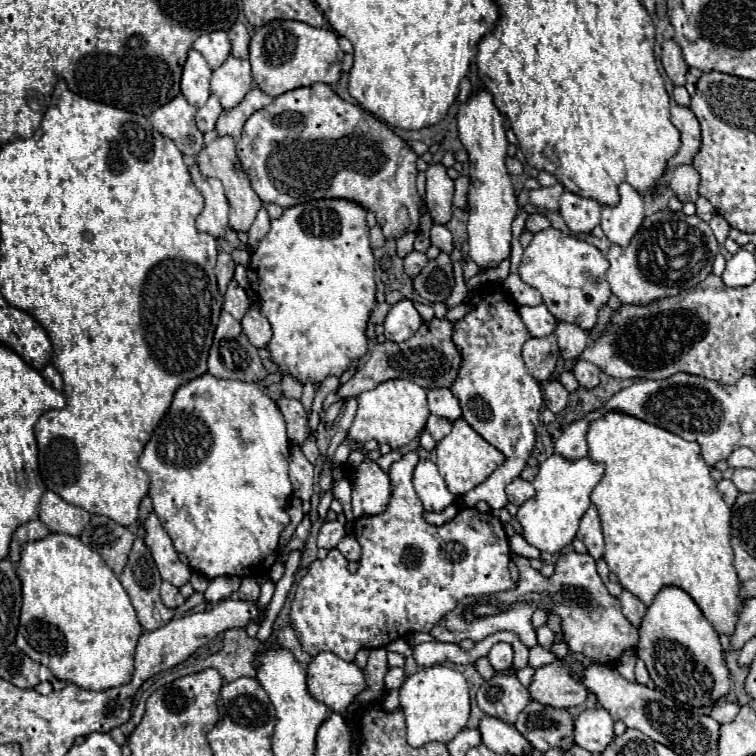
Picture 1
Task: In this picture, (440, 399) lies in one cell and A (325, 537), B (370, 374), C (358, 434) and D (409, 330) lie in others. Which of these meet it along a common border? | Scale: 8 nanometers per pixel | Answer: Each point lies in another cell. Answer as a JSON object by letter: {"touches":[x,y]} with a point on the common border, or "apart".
{"A":"apart","B":{"touches":[438,387]},"C":{"touches":[427,403]},"D":"apart"}

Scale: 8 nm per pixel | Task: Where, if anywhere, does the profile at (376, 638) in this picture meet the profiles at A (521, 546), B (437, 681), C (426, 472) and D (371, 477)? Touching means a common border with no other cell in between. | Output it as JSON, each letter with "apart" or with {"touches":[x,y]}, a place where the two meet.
{"A":{"touches":[509,545]},"B":"apart","C":{"touches":[414,487]},"D":{"touches":[388,501]}}

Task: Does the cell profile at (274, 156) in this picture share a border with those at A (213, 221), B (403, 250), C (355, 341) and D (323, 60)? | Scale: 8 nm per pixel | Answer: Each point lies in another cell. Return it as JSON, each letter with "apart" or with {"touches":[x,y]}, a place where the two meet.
{"A":"apart","B":{"touches":[405,233]},"C":{"touches":[329,198]},"D":{"touches":[305,86]}}

